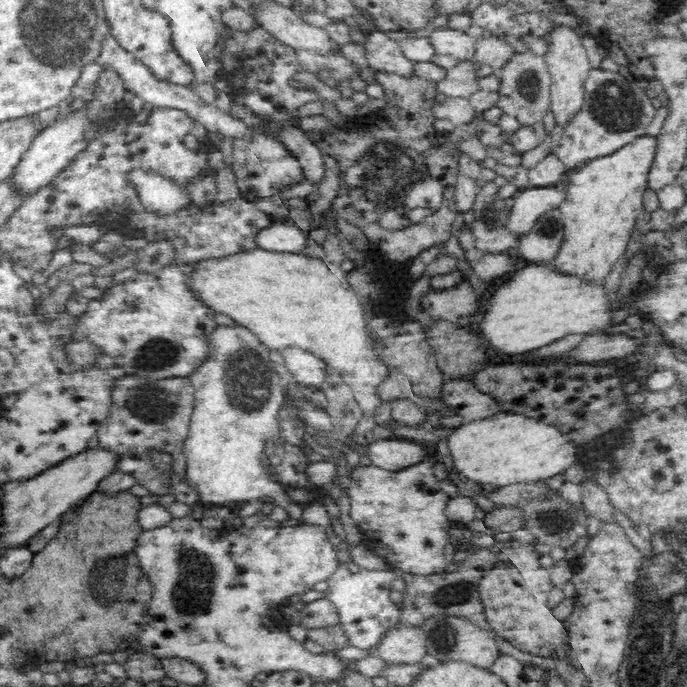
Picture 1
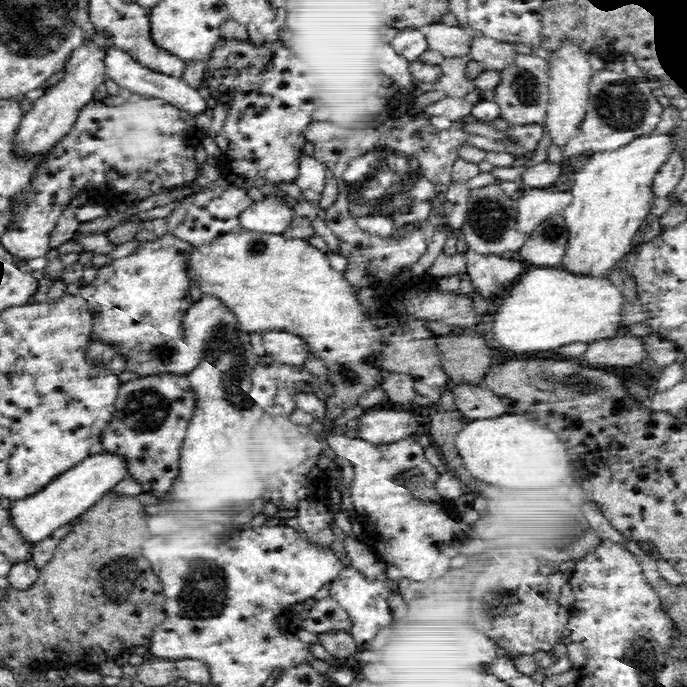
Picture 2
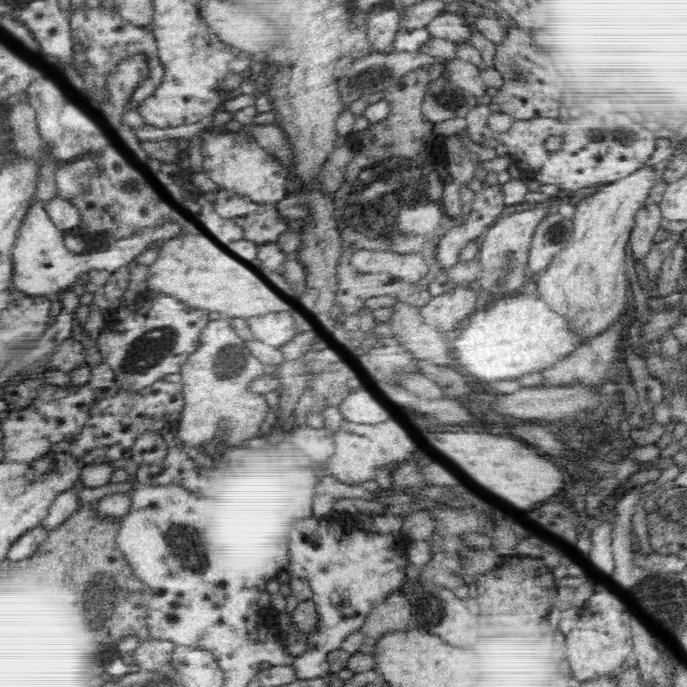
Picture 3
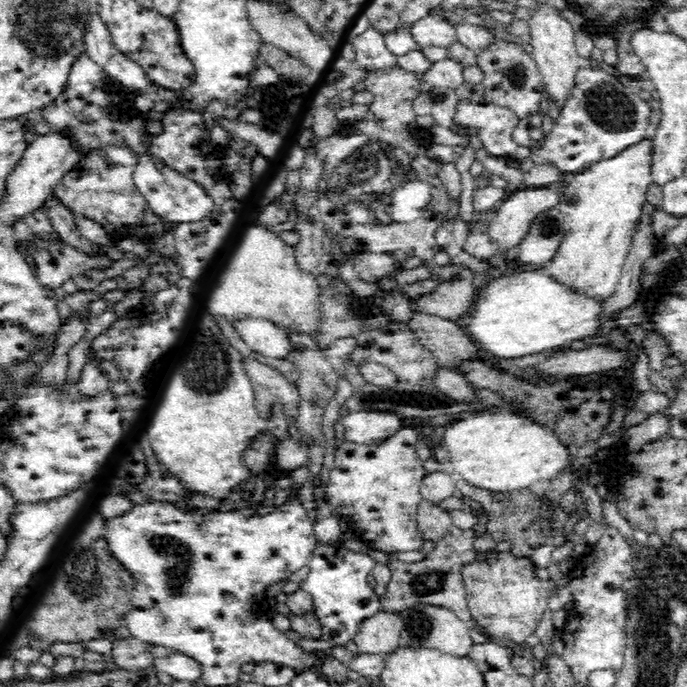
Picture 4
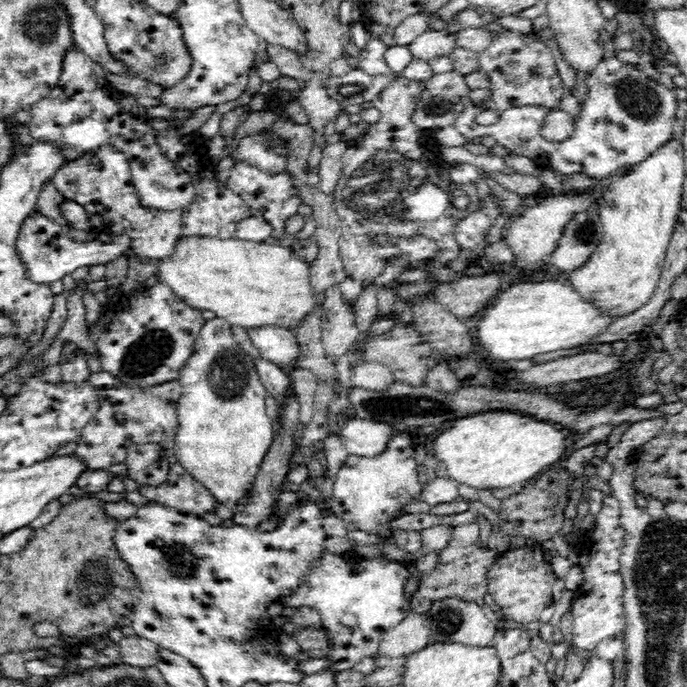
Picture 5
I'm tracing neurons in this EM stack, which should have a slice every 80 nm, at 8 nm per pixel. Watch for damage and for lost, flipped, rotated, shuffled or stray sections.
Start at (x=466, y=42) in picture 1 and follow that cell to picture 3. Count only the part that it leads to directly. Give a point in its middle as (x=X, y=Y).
(x=454, y=27)

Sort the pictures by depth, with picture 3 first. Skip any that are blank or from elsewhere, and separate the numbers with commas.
3, 5, 4, 1, 2

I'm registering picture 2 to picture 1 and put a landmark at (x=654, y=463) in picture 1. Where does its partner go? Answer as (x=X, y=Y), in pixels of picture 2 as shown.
(x=648, y=476)

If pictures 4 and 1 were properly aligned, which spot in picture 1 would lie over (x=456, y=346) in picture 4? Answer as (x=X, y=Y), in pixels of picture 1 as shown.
(x=457, y=347)

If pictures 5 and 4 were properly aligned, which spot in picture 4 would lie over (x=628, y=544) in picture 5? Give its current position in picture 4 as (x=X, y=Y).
(x=626, y=571)

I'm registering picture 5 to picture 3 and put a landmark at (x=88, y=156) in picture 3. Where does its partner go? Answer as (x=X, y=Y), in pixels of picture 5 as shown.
(x=84, y=164)

